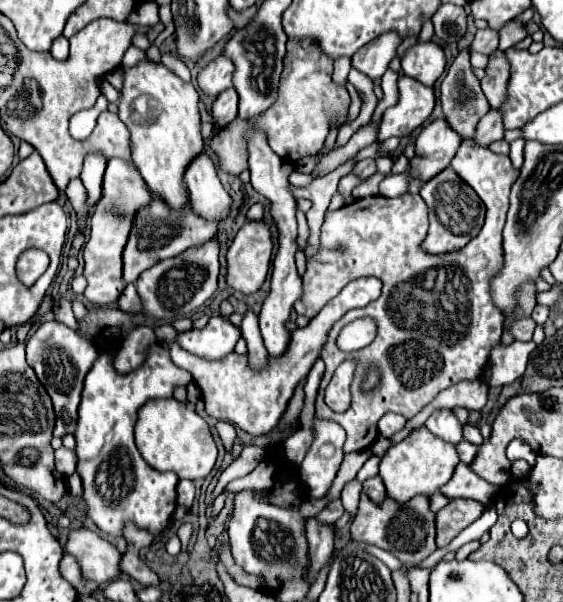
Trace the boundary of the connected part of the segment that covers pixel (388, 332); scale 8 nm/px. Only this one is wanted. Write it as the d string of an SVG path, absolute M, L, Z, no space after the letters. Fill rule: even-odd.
M463 142L457 150L457 154L451 160L451 168L467 182L471 184L471 188L479 194L479 198L483 200L485 208L487 208L487 216L485 216L485 224L481 228L481 232L459 252L447 252L447 254L427 254L425 250L421 250L421 242L427 236L427 206L423 202L423 198L419 194L411 196L411 194L403 194L397 198L383 198L383 196L369 196L369 198L359 198L339 210L327 212L325 214L325 222L321 226L321 250L319 254L315 254L309 262L307 262L307 270L303 274L303 294L301 298L295 302L295 312L299 316L305 318L315 318L319 314L319 310L331 300L335 298L335 294L339 294L339 290L351 282L353 278L361 278L361 276L375 276L383 282L383 292L381 296L367 304L365 308L353 308L349 310L341 320L337 320L333 324L333 328L329 330L327 342L323 344L321 350L321 358L327 364L325 376L321 380L319 392L317 392L317 400L315 400L315 416L321 420L333 420L339 426L343 426L343 430L347 432L345 444L343 444L343 452L359 452L363 448L369 448L375 442L377 436L377 422L383 414L387 412L399 412L401 416L405 416L407 420L413 418L417 412L421 412L441 390L463 382L463 380L479 380L485 372L485 366L489 362L489 352L493 346L499 344L501 340L501 328L503 328L503 314L499 312L499 308L495 306L493 298L491 298L491 280L493 276L503 268L503 248L501 248L501 232L505 226L505 214L507 214L507 202L509 202L509 190L513 186L513 180L517 174L517 170L511 166L509 156L503 154L495 154L489 148L481 148L475 146L471 142ZM361 316L371 316L377 320L379 332L377 338L367 346L361 348L357 352L341 352L335 344L339 330ZM343 360L355 360L355 374L353 374L353 382L351 382L351 406L341 412L335 414L325 402L323 402L323 392L335 372L335 368L343 362ZM375 366L381 372L381 384L373 390L363 394L359 390L359 384L363 380L363 376L367 374L367 368Z

